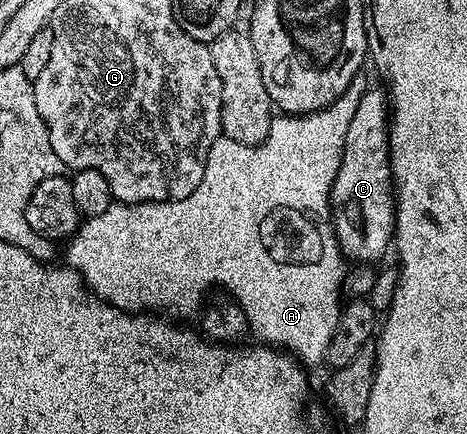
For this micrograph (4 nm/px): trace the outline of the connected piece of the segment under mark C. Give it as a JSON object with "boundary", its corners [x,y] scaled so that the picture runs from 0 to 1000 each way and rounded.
{"boundary":[[[807,196],[792,198],[790,207],[777,214],[777,224],[769,233],[769,244],[760,251],[760,270],[752,279],[752,290],[743,295],[743,325],[734,325],[734,362],[726,371],[726,399],[717,399],[717,417],[704,447],[704,472],[713,479],[713,525],[722,539],[730,581],[737,583],[741,599],[754,601],[764,611],[799,611],[805,608],[805,597],[820,594],[824,576],[831,569],[835,576],[837,562],[844,558],[846,535],[850,530],[850,461],[842,429],[842,392],[833,378],[833,279],[837,272],[837,249],[827,212],[814,198],[809,200]]]}

